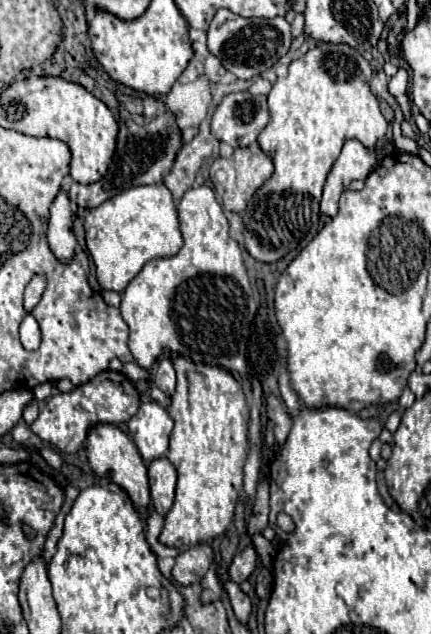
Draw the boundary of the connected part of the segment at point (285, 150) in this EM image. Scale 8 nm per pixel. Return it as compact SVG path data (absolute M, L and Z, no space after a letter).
M314 45L304 57L290 63L288 75L284 79L276 79L272 91L268 93L270 123L258 135L262 151L274 161L276 169L274 175L254 193L244 211L246 249L254 259L274 263L282 259L288 251L296 249L300 239L308 235L310 227L318 221L318 205L326 175L334 165L334 159L338 159L338 151L342 151L342 143L346 139L358 139L364 147L370 147L370 151L378 155L378 161L388 155L382 149L386 143L388 121L380 113L378 99L370 91L370 79L370 63L348 45Z

